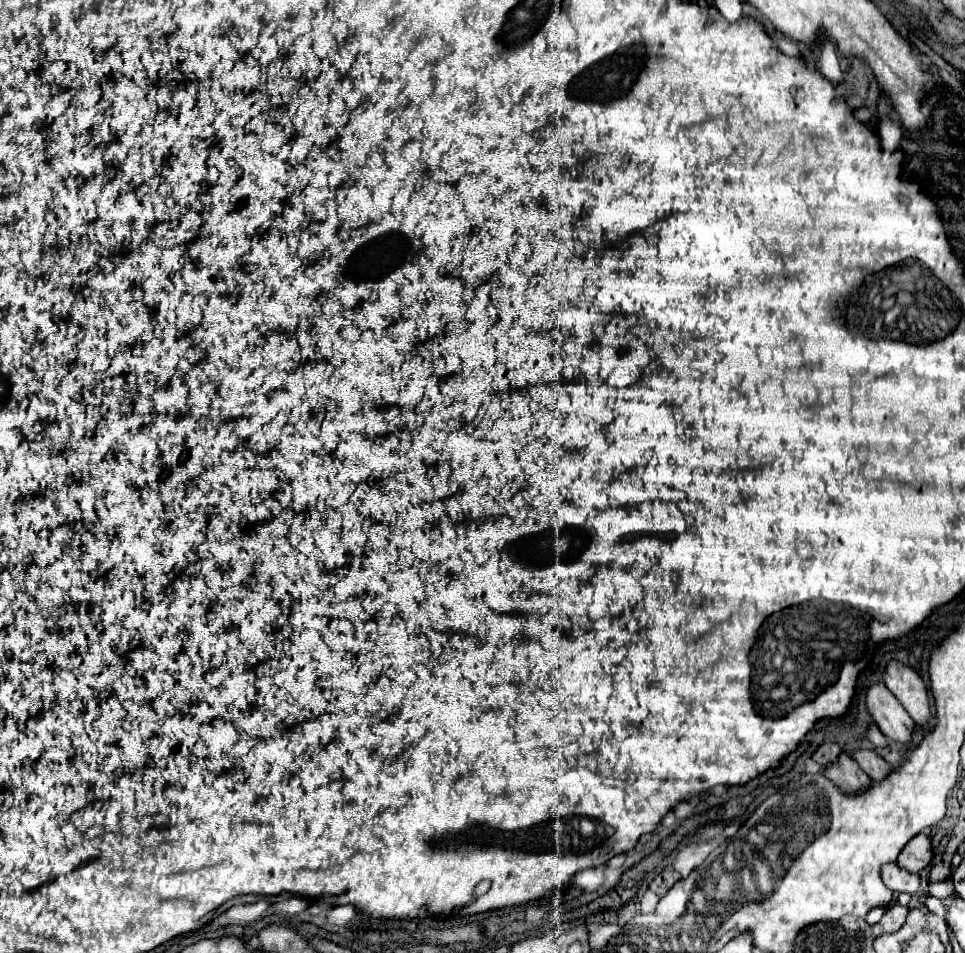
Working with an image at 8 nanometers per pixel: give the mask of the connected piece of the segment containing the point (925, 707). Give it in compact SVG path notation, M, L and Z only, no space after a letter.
M892 661L886 667L884 683L892 691L894 697L902 703L902 707L908 711L908 715L914 719L916 725L928 727L930 723L930 701L928 701L928 689L924 681L912 671L910 667Z

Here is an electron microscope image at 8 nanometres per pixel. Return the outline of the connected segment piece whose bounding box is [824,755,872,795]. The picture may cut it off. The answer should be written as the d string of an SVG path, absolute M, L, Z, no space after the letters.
M840 755L838 763L832 765L830 769L826 769L824 773L834 785L838 785L838 789L842 789L842 793L854 795L854 793L860 793L862 789L868 789L872 783L872 779L848 755Z

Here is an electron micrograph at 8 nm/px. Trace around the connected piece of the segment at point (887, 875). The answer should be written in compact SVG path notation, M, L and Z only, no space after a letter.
M884 865L882 867L882 881L894 893L910 893L910 895L914 895L918 891L918 887L920 887L920 877L900 869L898 865Z

